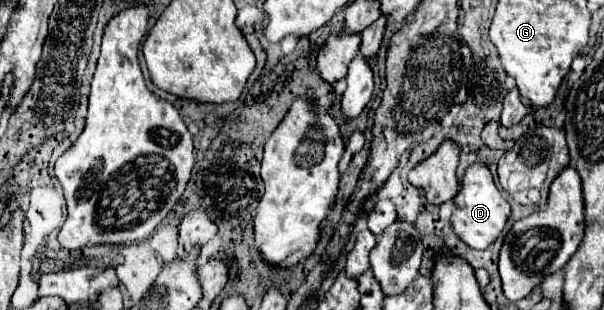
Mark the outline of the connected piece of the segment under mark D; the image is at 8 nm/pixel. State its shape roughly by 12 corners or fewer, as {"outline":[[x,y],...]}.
{"outline":[[485,163],[467,167],[453,199],[455,235],[487,249],[509,203]]}

